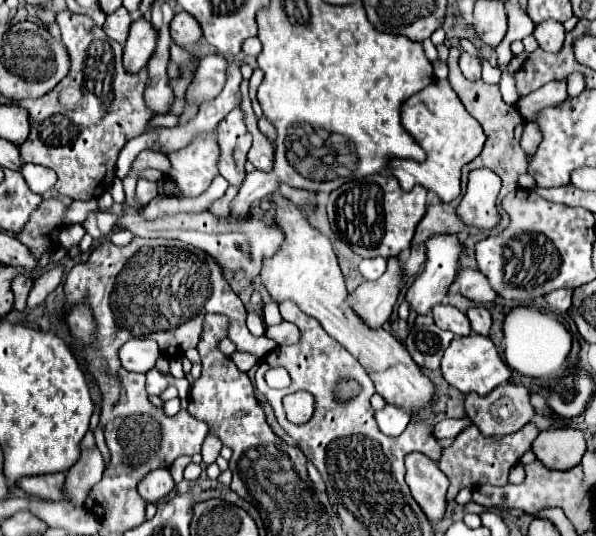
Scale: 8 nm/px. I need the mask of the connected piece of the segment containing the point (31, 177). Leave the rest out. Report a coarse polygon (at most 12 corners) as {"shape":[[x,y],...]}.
{"shape":[[24,164],[22,176],[36,194],[44,194],[56,184],[56,172]]}

